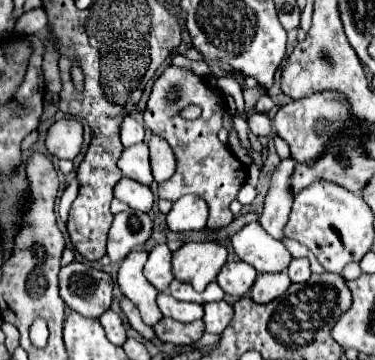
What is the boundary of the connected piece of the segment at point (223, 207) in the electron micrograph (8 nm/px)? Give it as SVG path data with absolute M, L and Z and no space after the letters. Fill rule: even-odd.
M169 65L161 73L161 77L153 83L153 91L151 91L151 97L147 101L147 109L143 113L145 125L155 135L161 135L171 145L171 149L177 157L177 171L169 181L159 185L159 197L169 199L169 201L177 201L185 193L193 193L193 195L203 197L209 205L207 227L211 231L223 229L225 225L229 225L233 221L233 213L229 211L229 203L237 197L239 187L245 183L245 177L247 177L245 165L229 151L229 147L225 147L217 139L217 131L223 127L223 113L225 113L223 99L217 91L207 87L205 81L201 77L197 77L195 73L191 73L187 69L173 67L173 65ZM171 85L181 85L181 97L175 105L165 103L165 91ZM187 105L199 105L203 109L201 117L197 117L193 121L183 119L179 113Z

